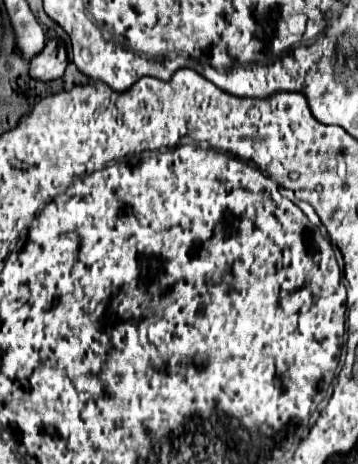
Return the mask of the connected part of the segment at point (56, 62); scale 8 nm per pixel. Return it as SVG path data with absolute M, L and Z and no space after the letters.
M48 39L44 49L30 61L30 77L40 81L60 79L64 75L66 65L68 65L66 49L58 47L56 39Z

